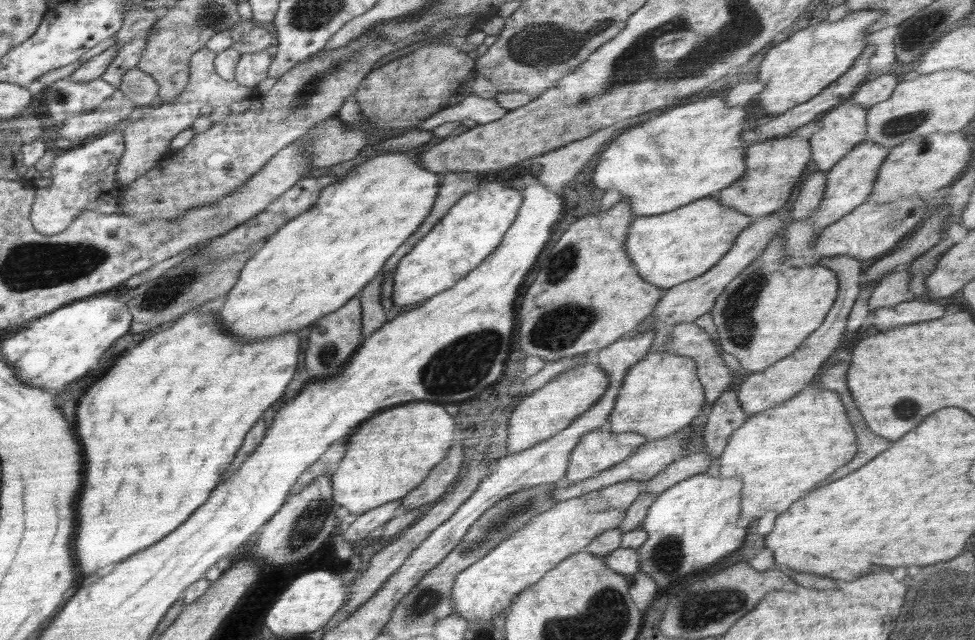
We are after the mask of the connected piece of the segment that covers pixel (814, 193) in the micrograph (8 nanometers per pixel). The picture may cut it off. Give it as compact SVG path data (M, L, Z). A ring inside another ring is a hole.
M816 171L810 174L801 184L801 191L791 210L791 222L806 220L816 208L820 206L820 201L825 196L827 185L827 173Z

